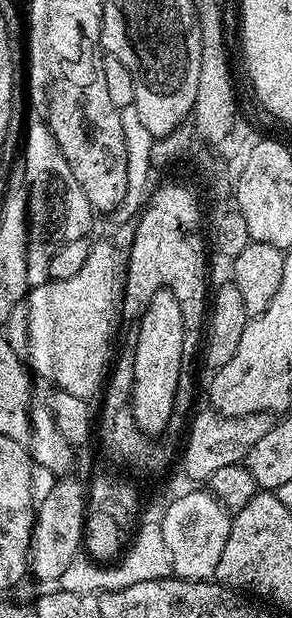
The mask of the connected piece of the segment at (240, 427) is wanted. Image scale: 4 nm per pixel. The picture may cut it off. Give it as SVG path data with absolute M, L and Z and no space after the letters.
M213 409L205 410L189 420L188 434L184 439L186 452L180 455L180 465L182 461L182 467L190 479L209 481L216 469L233 463L241 464L252 445L256 445L256 441L260 441L260 437L264 437L264 433L268 433L268 429L272 429L276 422L275 416L270 413L241 415L238 419L231 419Z

